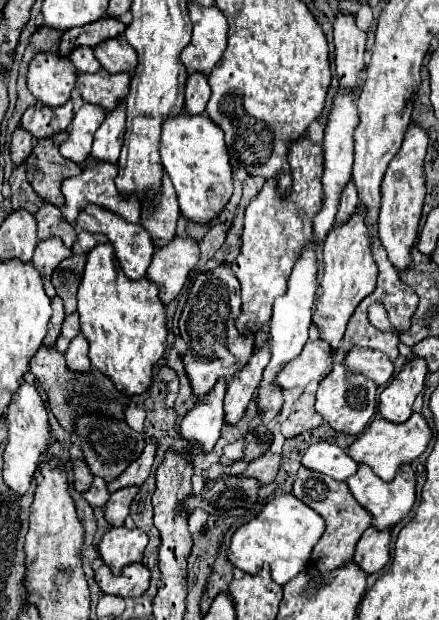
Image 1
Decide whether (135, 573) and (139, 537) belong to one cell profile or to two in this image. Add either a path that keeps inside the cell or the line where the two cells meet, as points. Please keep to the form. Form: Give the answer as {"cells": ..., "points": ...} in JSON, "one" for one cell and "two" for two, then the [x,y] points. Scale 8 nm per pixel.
{"cells":"two","points":[[100,562],[105,563],[107,566],[109,566],[109,568],[114,573],[120,573],[120,571],[129,564],[142,563]]}

